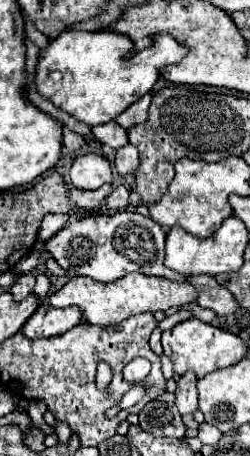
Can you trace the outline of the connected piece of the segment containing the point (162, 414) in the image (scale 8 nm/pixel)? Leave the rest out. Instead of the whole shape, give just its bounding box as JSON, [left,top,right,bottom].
[138,401,184,437]

